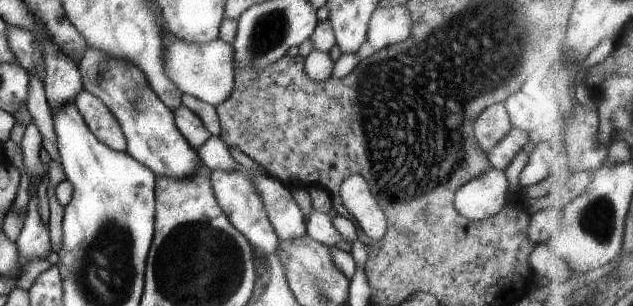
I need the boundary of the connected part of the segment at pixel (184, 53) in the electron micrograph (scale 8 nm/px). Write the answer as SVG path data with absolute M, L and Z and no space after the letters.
M164 31L166 37L162 37L162 43L166 45L164 49L164 67L166 75L170 81L178 87L182 95L187 94L196 97L199 101L216 105L225 101L233 89L234 65L232 48L230 44L223 43L219 38L210 43L186 43L174 35Z

